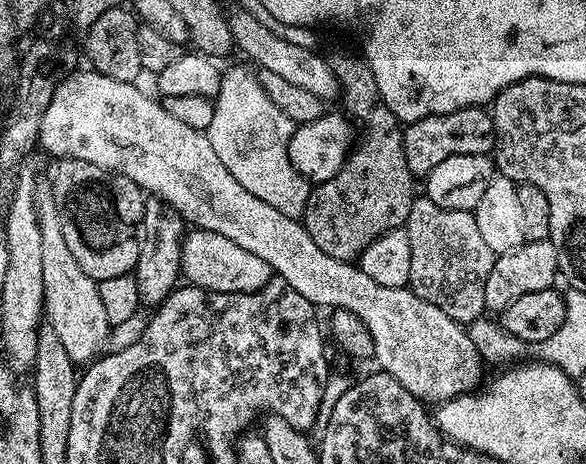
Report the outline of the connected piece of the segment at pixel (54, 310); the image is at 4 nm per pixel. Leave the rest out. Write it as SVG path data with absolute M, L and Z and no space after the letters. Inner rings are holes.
M37 189L36 211L42 234L42 288L47 325L54 328L72 362L91 363L105 349L110 329L106 312L102 309L102 299L98 296L97 281L86 276L82 264L74 260L58 220L58 208L47 189Z

